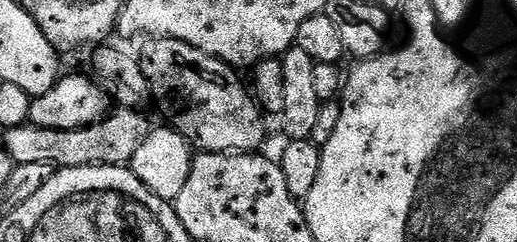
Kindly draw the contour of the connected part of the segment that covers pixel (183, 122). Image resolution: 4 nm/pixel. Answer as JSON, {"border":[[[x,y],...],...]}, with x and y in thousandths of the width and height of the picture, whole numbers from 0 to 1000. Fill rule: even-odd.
{"border":[[[298,153],[284,178],[275,293],[290,339],[292,397],[329,488],[327,521],[391,624],[491,632],[505,612],[516,496],[455,281],[346,161]]]}

